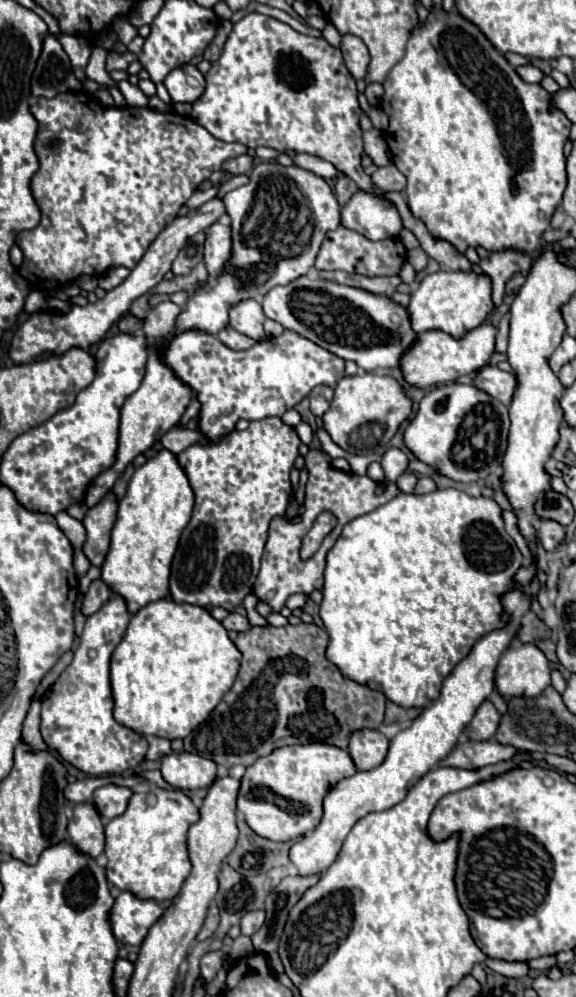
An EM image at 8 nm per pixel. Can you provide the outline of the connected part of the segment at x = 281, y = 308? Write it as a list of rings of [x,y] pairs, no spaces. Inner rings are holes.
[[[299,277],[283,287],[273,287],[263,299],[263,311],[285,329],[307,337],[345,361],[355,361],[365,371],[387,371],[397,367],[401,353],[409,349],[417,337],[409,327],[405,307],[391,303],[389,297],[369,295],[367,291],[325,283],[323,279],[313,281]]]

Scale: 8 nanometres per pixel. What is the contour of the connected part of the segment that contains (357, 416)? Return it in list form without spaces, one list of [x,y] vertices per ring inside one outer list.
[[[363,373],[343,377],[337,383],[331,407],[323,415],[323,427],[331,435],[331,439],[345,451],[365,453],[375,451],[373,447],[385,447],[409,415],[411,399],[403,393],[401,385],[393,377],[379,373]]]

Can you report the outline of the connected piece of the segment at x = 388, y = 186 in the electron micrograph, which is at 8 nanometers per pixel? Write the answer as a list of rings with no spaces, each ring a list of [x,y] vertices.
[[[391,163],[391,165],[385,165],[385,167],[379,167],[373,175],[371,175],[373,183],[377,187],[381,187],[383,191],[403,191],[405,185],[407,185],[407,179],[405,175]]]

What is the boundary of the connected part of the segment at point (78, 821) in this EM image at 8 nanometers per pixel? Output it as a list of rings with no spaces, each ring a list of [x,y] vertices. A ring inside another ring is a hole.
[[[91,803],[75,805],[73,819],[69,821],[69,839],[73,847],[89,857],[97,857],[103,853],[105,847],[105,835],[103,835],[103,823],[97,815],[97,809]]]

